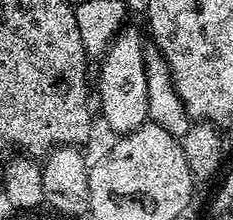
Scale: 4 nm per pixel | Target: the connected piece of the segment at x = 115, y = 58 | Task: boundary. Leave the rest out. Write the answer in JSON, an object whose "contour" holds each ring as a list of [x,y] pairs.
{"contour":[[[128,27],[123,28],[108,45],[100,63],[102,63],[102,70],[100,70],[98,73],[98,85],[96,81],[96,105],[97,108],[98,105],[100,108],[102,108],[102,117],[104,120],[106,120],[107,127],[110,129],[115,129],[115,134],[125,135],[127,133],[131,133],[132,131],[136,131],[141,125],[147,124],[150,116],[150,112],[148,111],[148,75],[146,74],[146,49],[144,48],[144,44],[142,45],[141,35],[138,34],[134,29],[128,29]]]}

